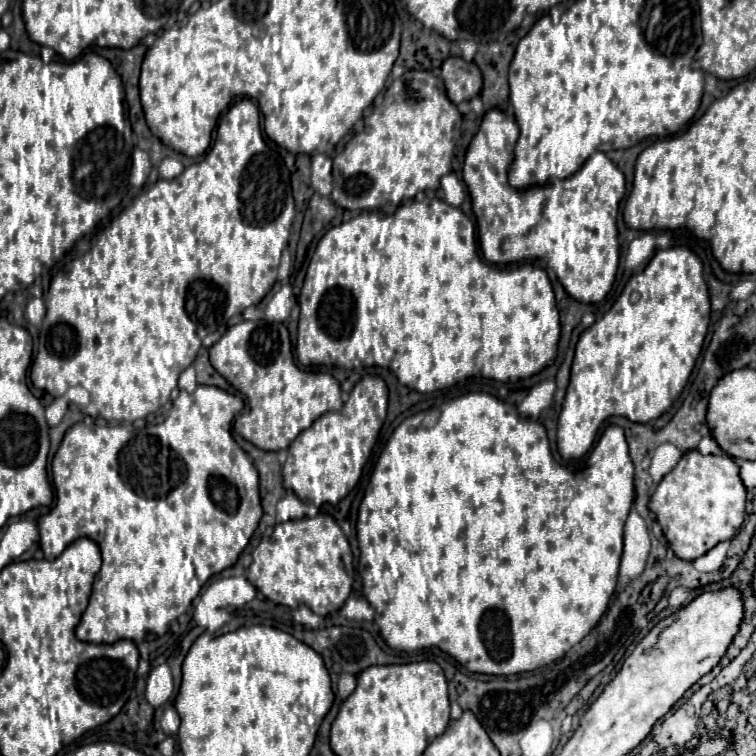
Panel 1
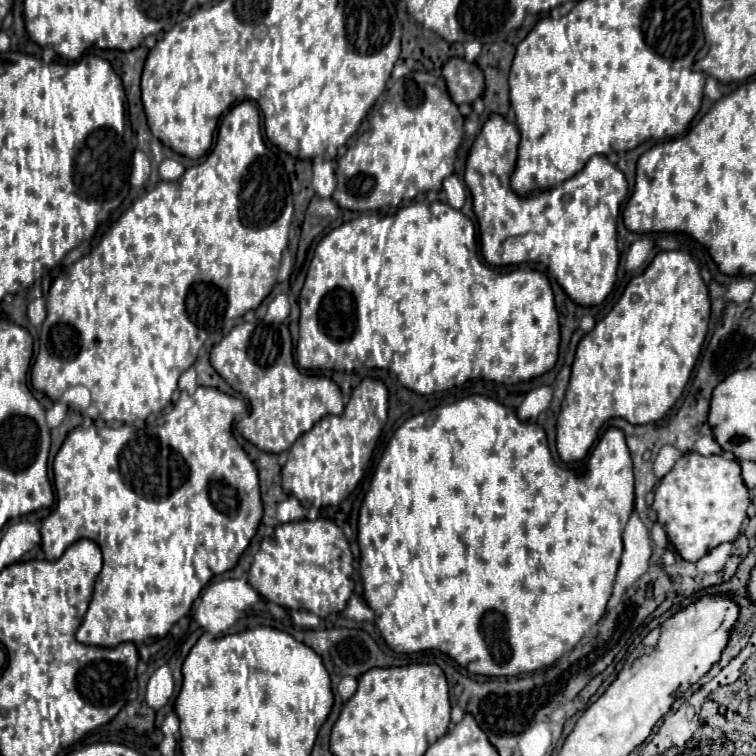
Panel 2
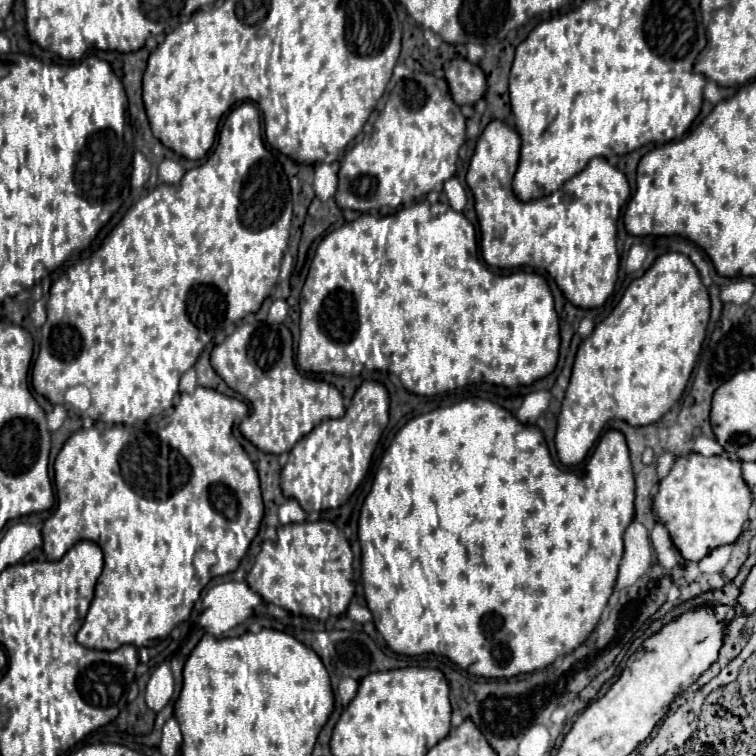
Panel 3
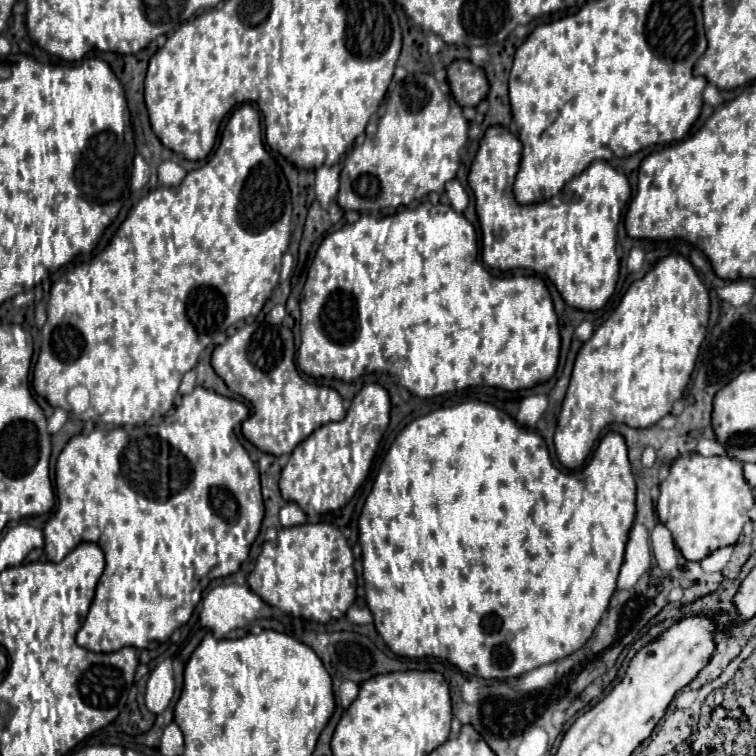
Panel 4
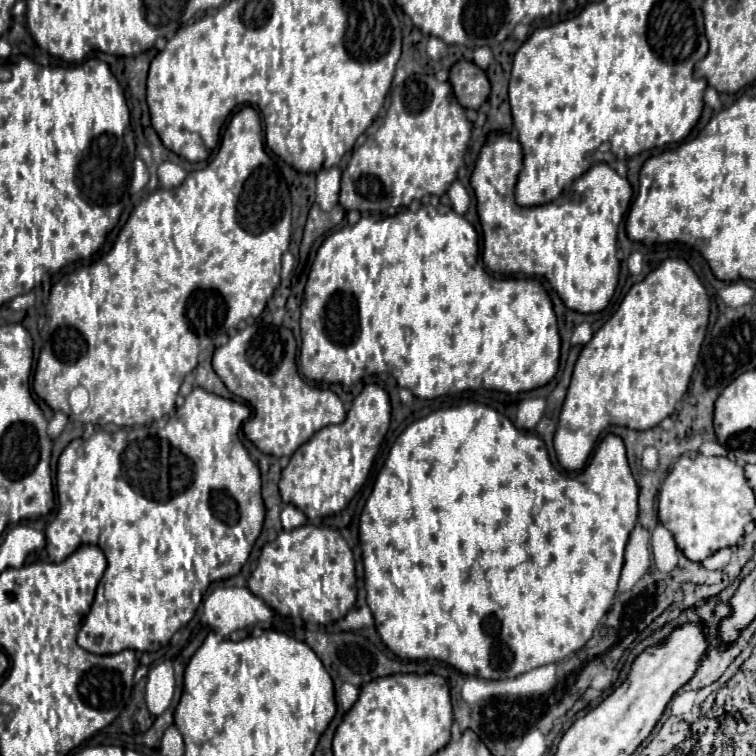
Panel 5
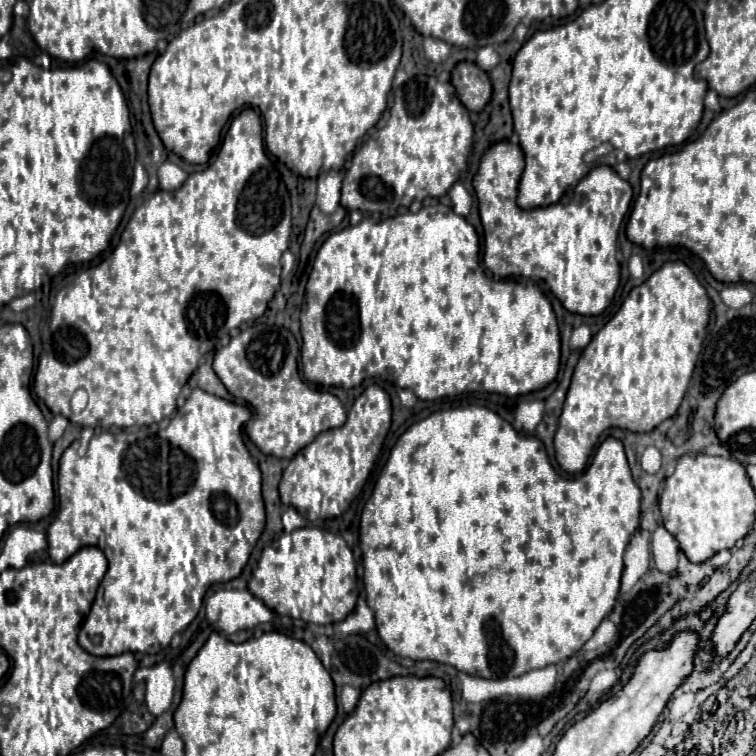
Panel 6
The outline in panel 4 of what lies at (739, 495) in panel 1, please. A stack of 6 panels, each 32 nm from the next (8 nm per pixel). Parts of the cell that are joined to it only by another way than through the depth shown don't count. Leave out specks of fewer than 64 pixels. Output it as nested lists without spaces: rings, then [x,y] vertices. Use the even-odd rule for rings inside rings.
[[[690,452],[670,468],[670,474],[660,482],[660,494],[656,500],[658,520],[672,532],[676,548],[686,560],[700,562],[710,552],[732,546],[738,542],[744,524],[750,520],[748,512],[754,506],[750,486],[742,476],[742,464],[728,456],[706,458]]]

